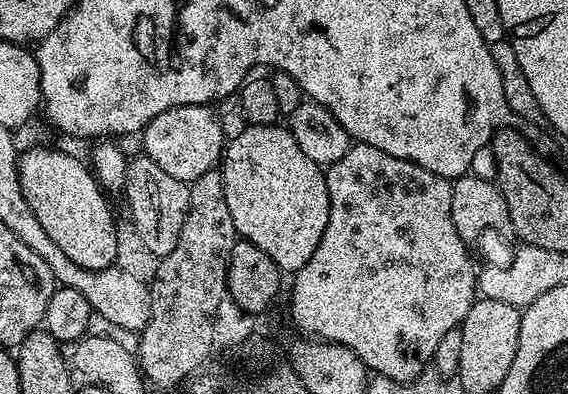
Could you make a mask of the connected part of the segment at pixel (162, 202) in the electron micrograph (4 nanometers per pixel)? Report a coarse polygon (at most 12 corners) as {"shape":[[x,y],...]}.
{"shape":[[129,159],[123,199],[157,260],[179,244],[188,185]]}

